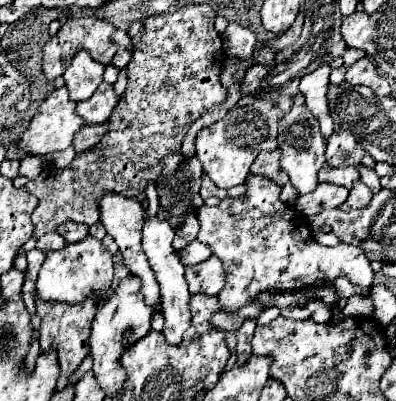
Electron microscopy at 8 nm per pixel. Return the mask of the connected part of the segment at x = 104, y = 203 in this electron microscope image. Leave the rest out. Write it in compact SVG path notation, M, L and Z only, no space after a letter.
M106 192L98 200L98 206L100 206L100 220L102 220L104 228L106 228L106 232L112 234L116 244L120 246L126 268L130 268L130 272L142 280L142 294L146 298L146 304L156 304L160 300L160 288L158 288L156 276L154 276L154 272L152 272L152 268L150 268L150 264L146 260L142 244L140 244L142 242L142 224L144 224L144 208L142 208L142 204L138 200L134 200L134 198L120 196L116 192Z

